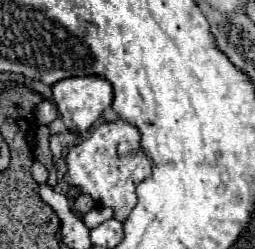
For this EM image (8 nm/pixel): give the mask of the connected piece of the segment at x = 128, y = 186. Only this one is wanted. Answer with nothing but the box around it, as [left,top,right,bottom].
[66,119,150,221]

